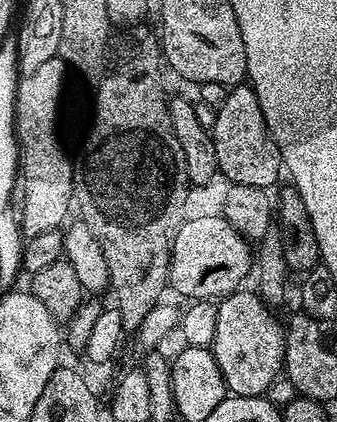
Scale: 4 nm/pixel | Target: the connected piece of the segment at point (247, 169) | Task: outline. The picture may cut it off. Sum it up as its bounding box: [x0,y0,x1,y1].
[212,82,284,190]

